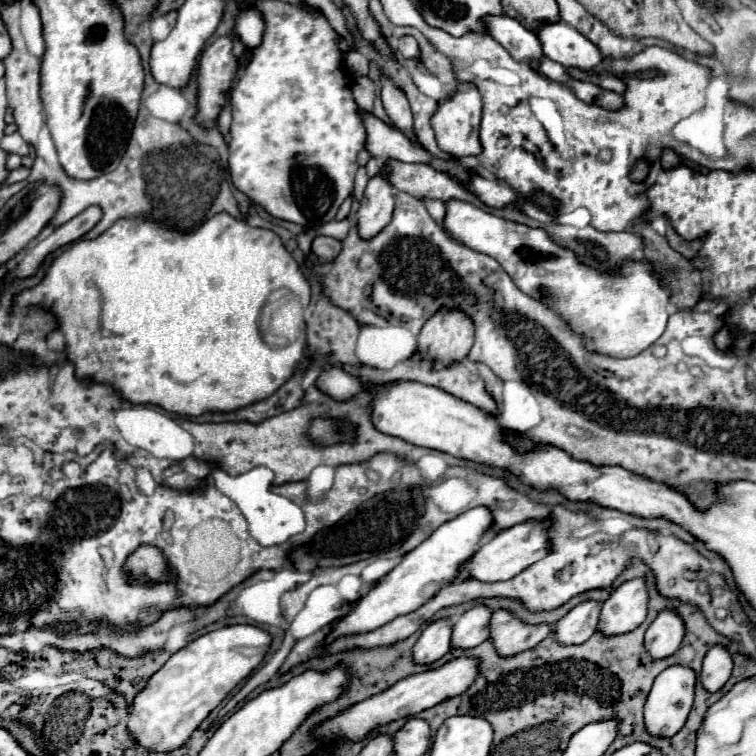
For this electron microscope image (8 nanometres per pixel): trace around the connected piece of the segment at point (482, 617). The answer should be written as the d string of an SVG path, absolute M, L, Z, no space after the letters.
M476 606L464 612L452 626L452 648L468 650L488 638L488 622L492 612L486 606Z

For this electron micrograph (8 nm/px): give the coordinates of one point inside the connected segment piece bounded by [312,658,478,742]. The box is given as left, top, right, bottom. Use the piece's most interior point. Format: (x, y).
(406, 698)

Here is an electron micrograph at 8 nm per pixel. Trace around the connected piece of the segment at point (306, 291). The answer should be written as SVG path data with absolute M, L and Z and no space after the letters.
M222 212L210 218L208 222L204 222L192 234L178 234L174 230L162 228L158 222L150 222L142 218L122 218L104 234L100 234L96 240L80 240L72 244L66 252L62 252L56 258L56 262L52 262L46 278L34 290L26 290L20 296L16 296L16 302L18 304L44 302L54 310L54 314L60 318L60 330L66 336L68 358L74 362L78 376L92 376L98 382L112 384L132 404L154 404L174 414L200 416L202 412L230 412L254 404L258 400L264 400L270 394L274 394L294 374L296 364L304 358L304 334L300 334L292 344L284 348L272 348L262 340L260 326L258 326L258 314L264 308L268 296L280 288L290 290L294 296L310 296L310 286L304 274L300 272L296 260L286 252L280 238L272 230L248 226L246 222L236 220L230 214Z

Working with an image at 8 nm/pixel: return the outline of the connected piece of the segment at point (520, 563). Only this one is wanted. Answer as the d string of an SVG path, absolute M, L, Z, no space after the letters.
M532 520L532 522L516 524L516 526L508 528L508 530L498 532L468 562L464 562L464 566L460 568L460 572L464 572L468 578L476 578L480 582L500 582L500 580L514 578L524 568L528 568L530 564L538 562L540 558L544 558L548 554L546 526L548 524L540 524L540 522Z

